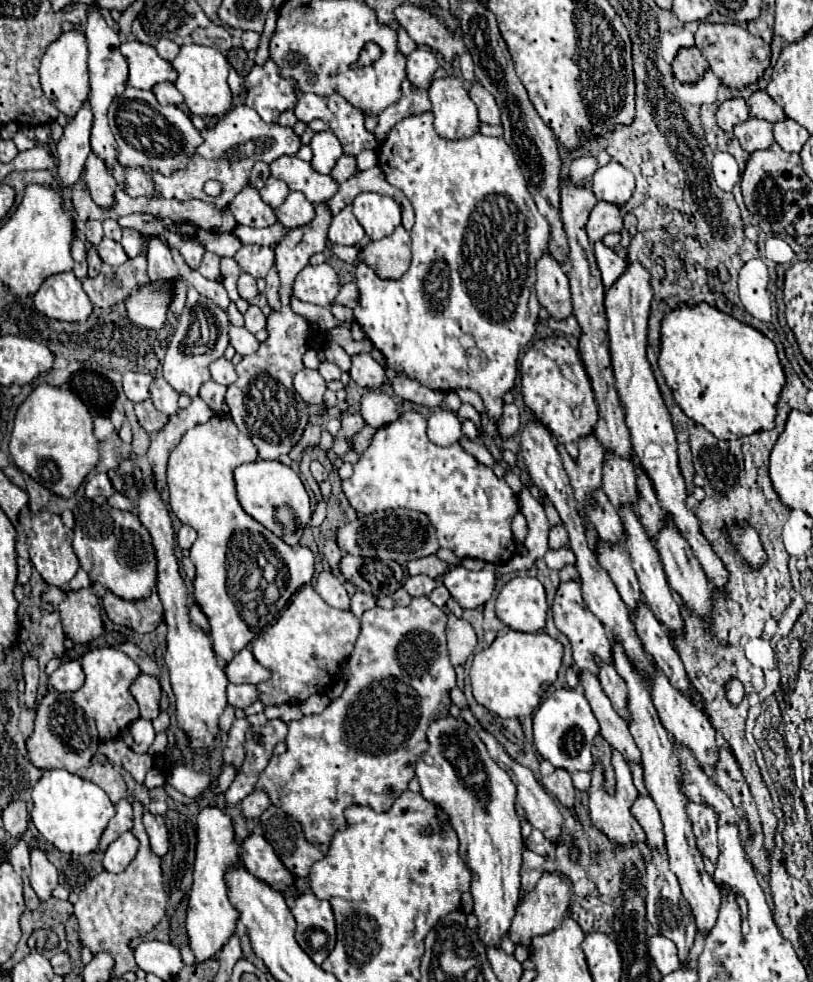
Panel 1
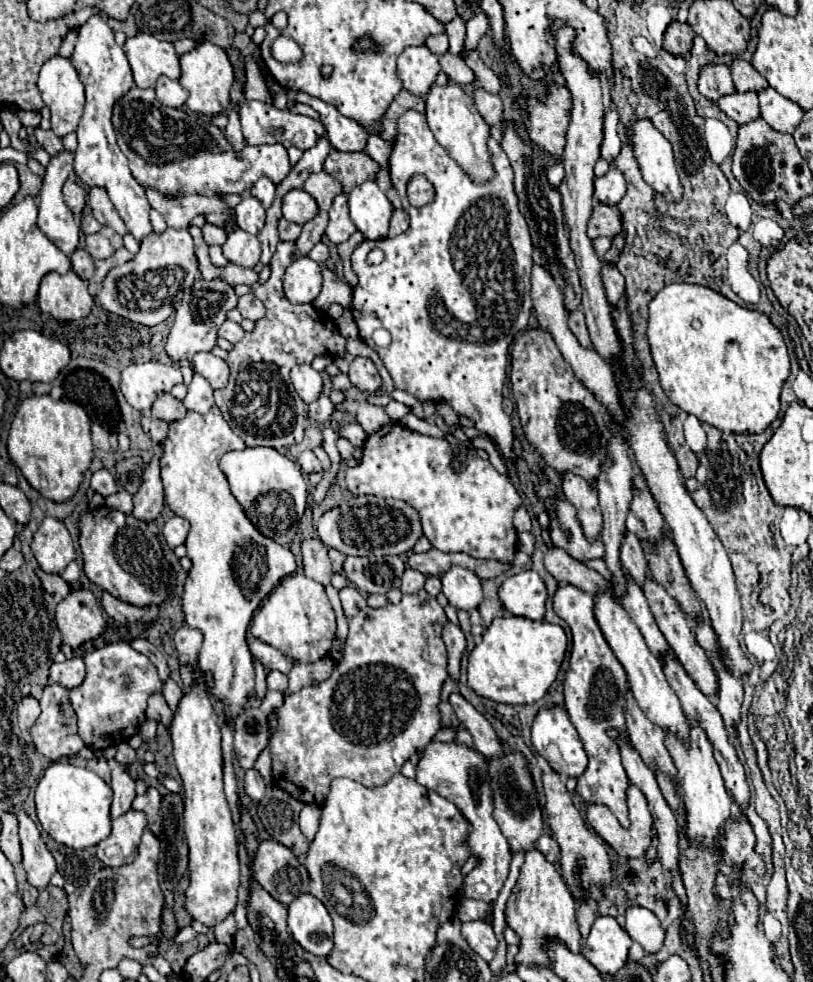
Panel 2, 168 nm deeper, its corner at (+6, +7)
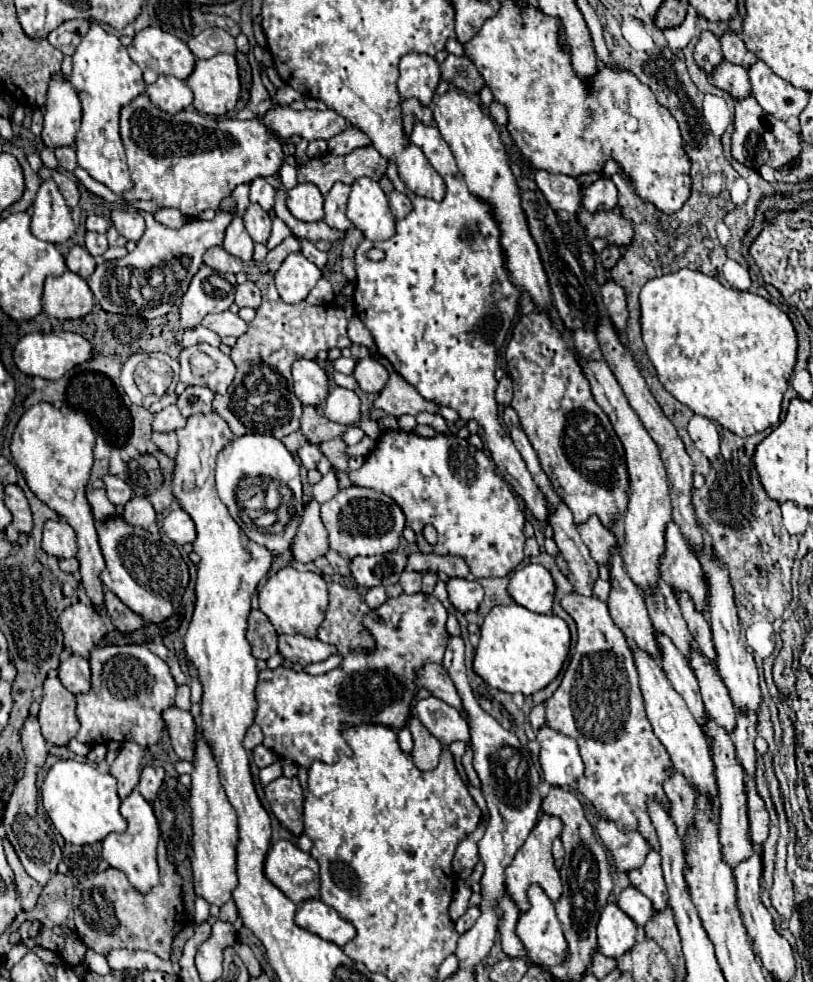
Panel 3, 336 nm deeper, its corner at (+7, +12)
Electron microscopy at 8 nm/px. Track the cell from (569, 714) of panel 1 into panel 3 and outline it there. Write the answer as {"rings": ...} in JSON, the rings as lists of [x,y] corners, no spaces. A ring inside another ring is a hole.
{"rings":[[[544,725],[536,735],[540,743],[540,765],[550,785],[566,787],[584,773],[584,763],[576,739]]]}

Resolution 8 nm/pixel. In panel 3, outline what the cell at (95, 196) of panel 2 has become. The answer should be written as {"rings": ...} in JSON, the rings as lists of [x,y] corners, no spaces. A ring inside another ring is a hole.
{"rings":[[[112,209],[110,211],[110,221],[116,227],[116,231],[130,241],[138,241],[144,233],[144,219],[142,219],[140,213]]]}

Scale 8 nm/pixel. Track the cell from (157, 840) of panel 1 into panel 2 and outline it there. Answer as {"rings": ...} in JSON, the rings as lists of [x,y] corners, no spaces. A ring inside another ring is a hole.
{"rings":[[[147,788],[143,796],[137,796],[133,800],[135,810],[143,810],[149,816],[149,830],[159,836],[161,832],[161,820],[159,820],[159,804],[161,804],[161,794],[157,788]]]}

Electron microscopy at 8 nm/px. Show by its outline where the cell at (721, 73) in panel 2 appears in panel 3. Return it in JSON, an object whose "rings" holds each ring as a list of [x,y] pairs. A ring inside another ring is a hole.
{"rings":[[[702,33],[700,35],[700,41],[696,43],[696,49],[694,49],[694,61],[698,63],[698,67],[702,71],[706,71],[706,75],[710,77],[714,67],[724,59],[722,51],[720,51],[720,41],[710,33]]]}

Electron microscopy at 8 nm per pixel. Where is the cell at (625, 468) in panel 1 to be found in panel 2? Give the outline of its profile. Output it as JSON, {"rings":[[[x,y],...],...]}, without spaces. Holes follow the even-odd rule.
{"rings":[[[637,476],[633,502],[627,516],[627,530],[633,532],[639,540],[649,540],[649,544],[657,546],[661,542],[661,532],[665,530],[665,520],[655,504],[653,494],[645,488],[645,482]]]}

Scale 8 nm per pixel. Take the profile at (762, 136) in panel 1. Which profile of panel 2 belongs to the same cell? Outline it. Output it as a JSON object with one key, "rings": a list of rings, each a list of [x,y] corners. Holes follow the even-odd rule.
{"rings":[[[735,90],[729,96],[721,96],[721,100],[717,100],[717,104],[737,124],[747,124],[759,116],[755,92],[737,92]]]}

